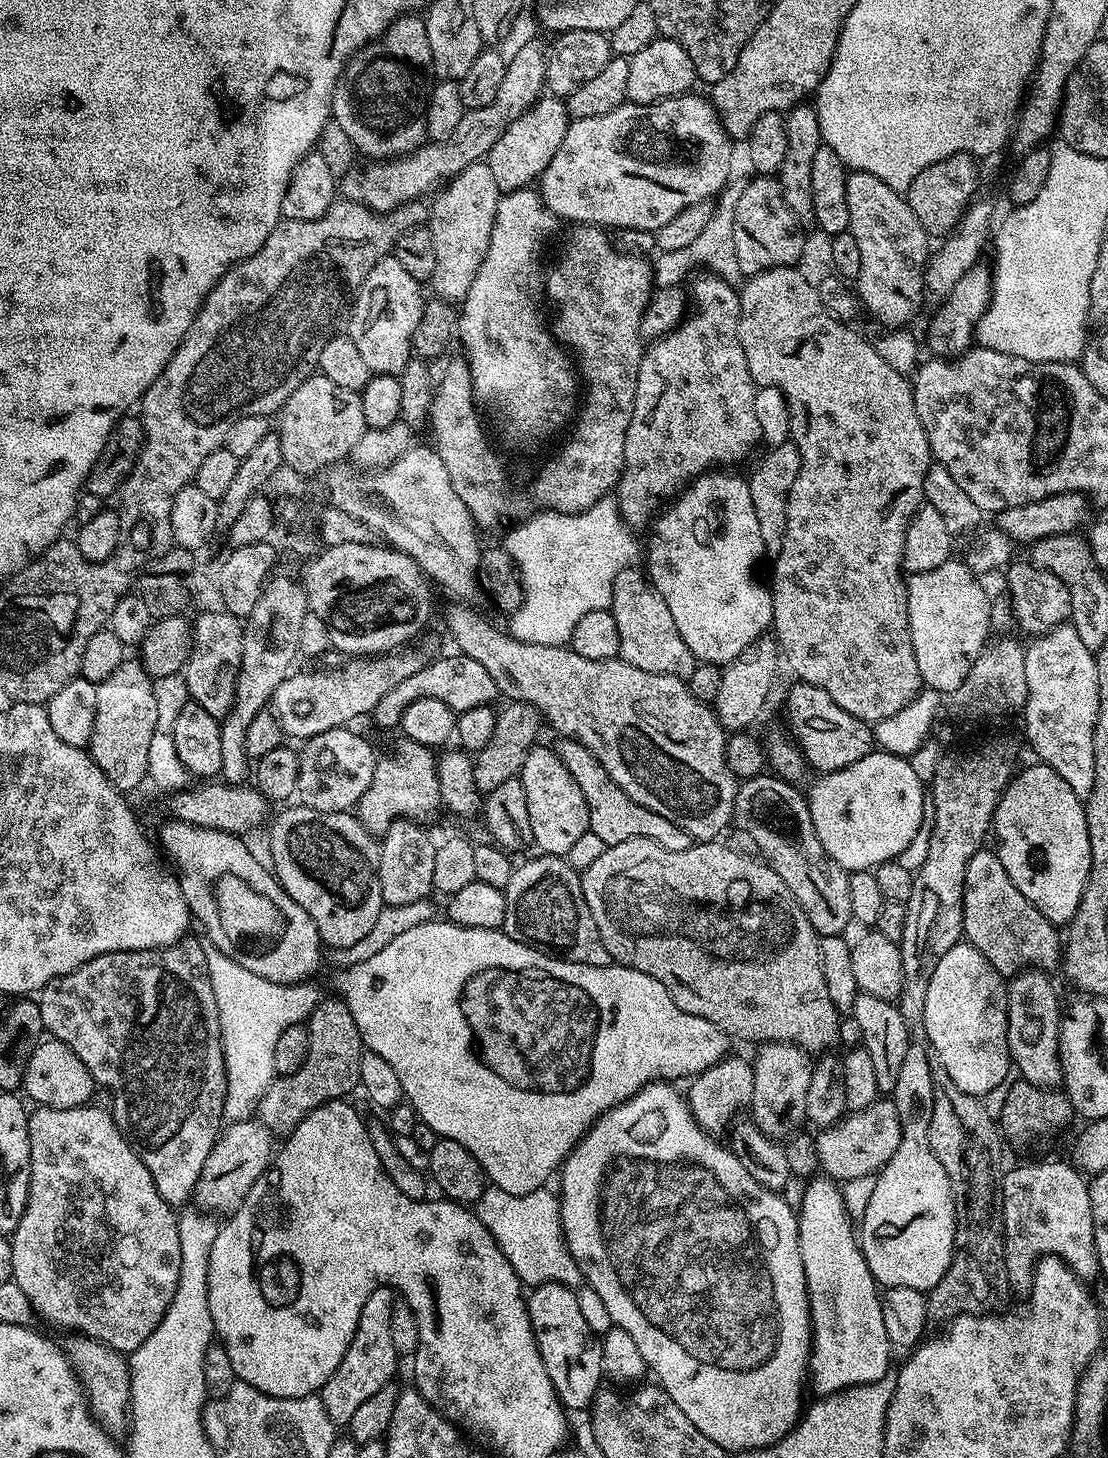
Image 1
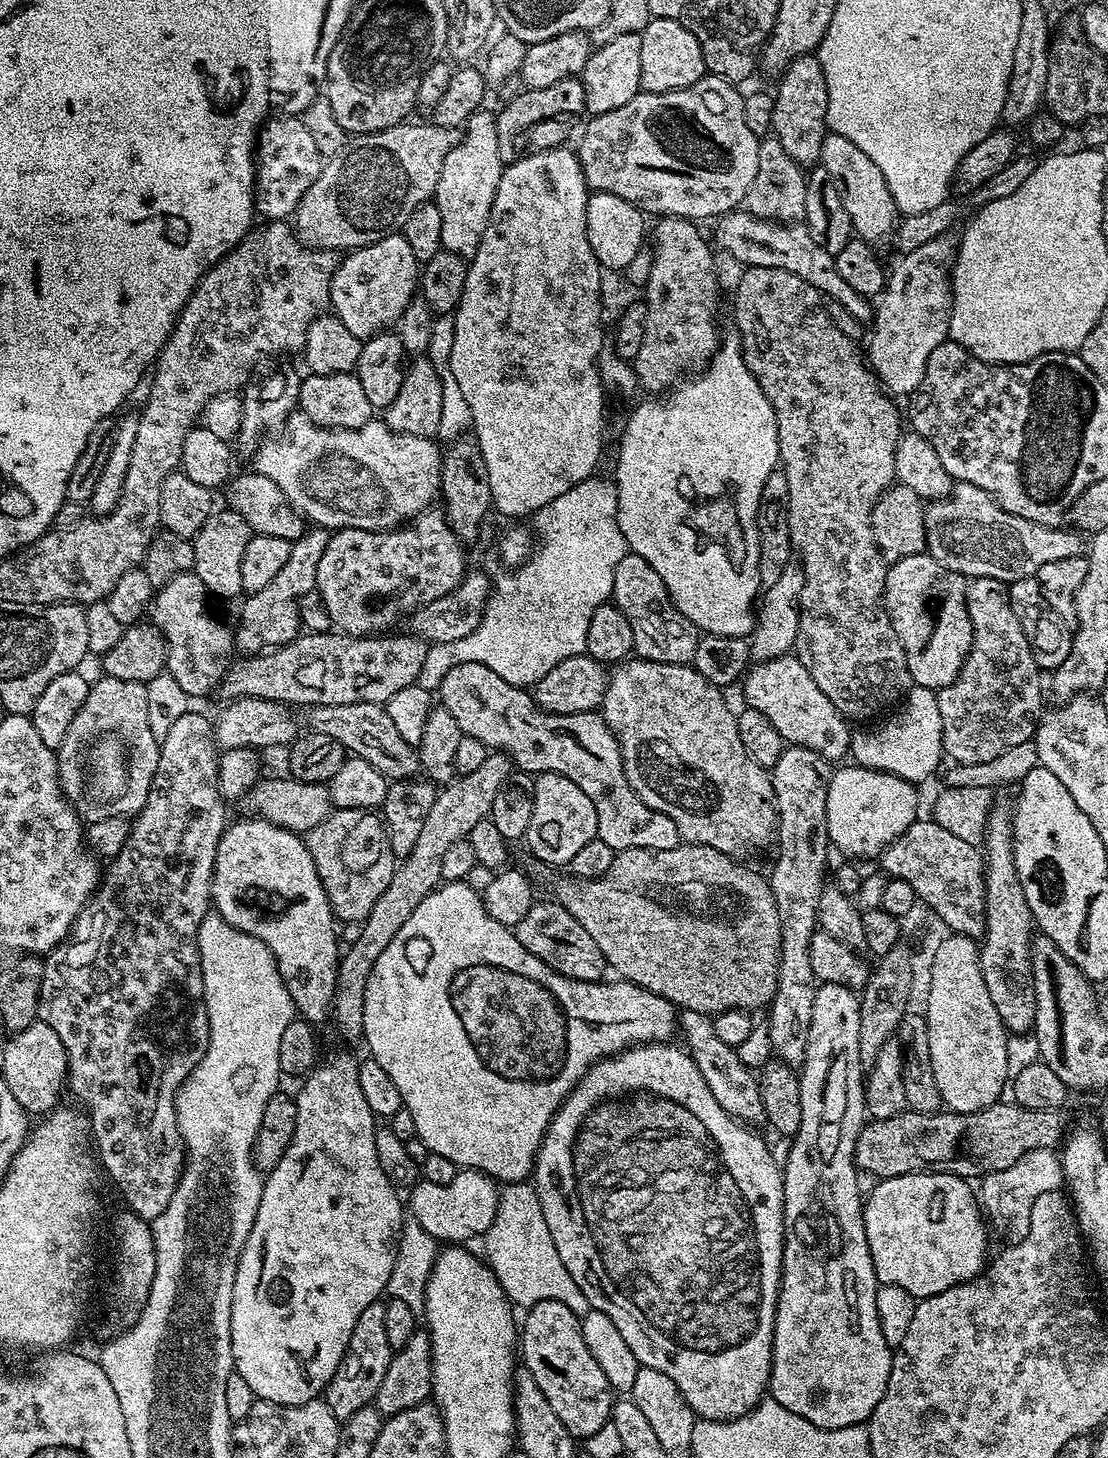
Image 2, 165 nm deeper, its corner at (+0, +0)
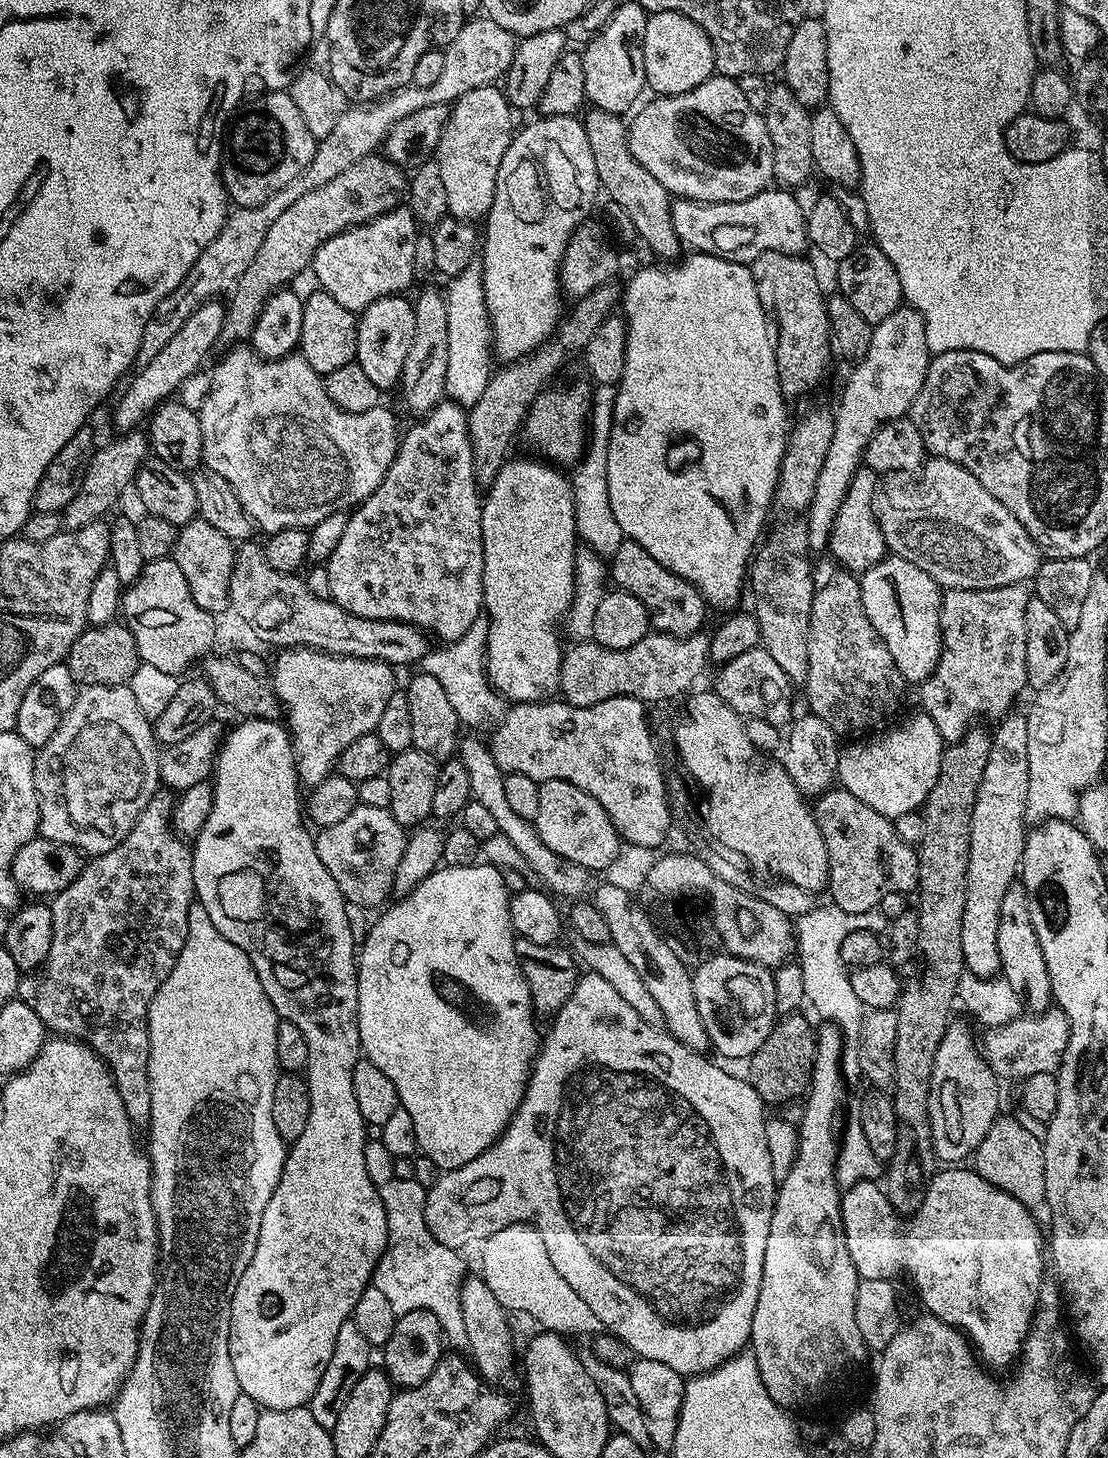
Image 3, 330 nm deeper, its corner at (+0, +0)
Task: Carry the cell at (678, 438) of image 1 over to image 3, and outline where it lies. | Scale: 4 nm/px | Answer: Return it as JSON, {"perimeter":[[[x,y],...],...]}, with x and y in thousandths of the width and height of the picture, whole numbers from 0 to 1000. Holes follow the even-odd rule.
{"perimeter":[[[532,73],[525,80],[542,130],[546,132],[549,131],[550,136],[553,137],[551,139],[568,148],[573,156],[573,161],[578,161],[582,169],[588,170],[589,174],[592,175],[589,176],[599,180],[609,179],[615,175],[616,168],[612,160],[608,159],[607,135],[599,130],[597,125],[594,125],[594,122],[590,122],[590,119],[587,119],[587,117],[583,117],[583,114],[576,111],[576,108],[572,108],[570,101],[567,99],[567,85],[560,82],[562,82],[555,77],[535,73]]]}

